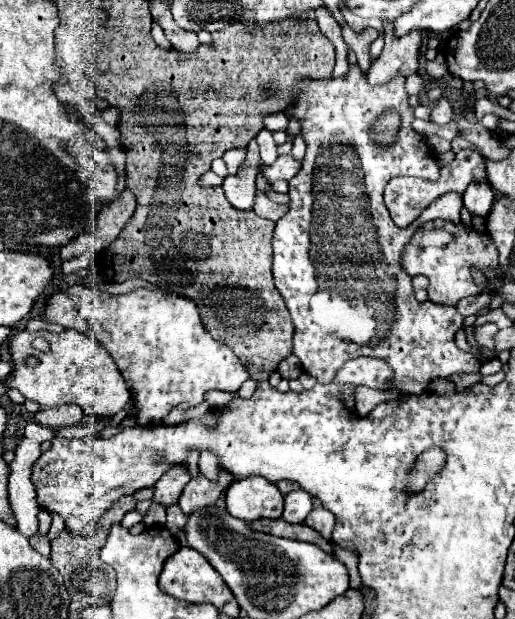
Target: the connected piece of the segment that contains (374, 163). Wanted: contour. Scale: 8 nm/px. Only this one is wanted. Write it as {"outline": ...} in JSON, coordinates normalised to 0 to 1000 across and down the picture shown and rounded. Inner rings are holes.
{"outline":[[[680,107],[676,110],[676,120],[664,123],[664,126],[652,126],[652,123],[641,123],[641,126],[629,126],[629,129],[606,129],[606,126],[590,126],[583,129],[579,136],[571,136],[567,149],[567,178],[563,178],[563,187],[571,194],[583,197],[583,220],[586,226],[594,229],[594,252],[586,258],[586,268],[583,268],[583,278],[563,291],[563,339],[559,346],[536,359],[536,372],[532,372],[532,384],[528,384],[528,397],[532,397],[532,430],[528,430],[528,439],[532,439],[532,459],[536,465],[544,468],[551,488],[555,488],[555,498],[567,511],[567,520],[571,520],[571,572],[583,578],[586,585],[586,595],[590,601],[598,601],[602,607],[610,607],[621,620],[641,620],[652,598],[660,595],[660,585],[672,585],[672,582],[687,582],[695,575],[726,575],[726,578],[746,578],[761,595],[765,595],[765,617],[761,617],[761,627],[769,627],[777,637],[819,637],[835,614],[843,611],[870,611],[874,604],[897,604],[897,601],[928,601],[932,598],[932,585],[924,582],[920,572],[913,569],[901,569],[893,562],[885,562],[882,556],[882,546],[885,546],[885,536],[897,530],[897,511],[889,507],[885,498],[878,494],[862,494],[862,491],[839,491],[839,488],[812,488],[804,481],[804,468],[800,468],[800,449],[781,436],[777,430],[777,410],[784,404],[784,397],[792,394],[792,388],[804,381],[804,375],[823,362],[823,359],[835,359],[835,355],[878,355],[878,359],[893,359],[893,336],[897,336],[897,313],[889,310],[866,310],[862,317],[850,317],[847,326],[839,326],[808,355],[808,362],[796,362],[792,368],[773,368],[761,352],[757,352],[757,342],[746,330],[746,320],[742,320],[742,310],[746,310],[746,300],[769,288],[769,284],[812,284],[812,288],[831,288],[831,291],[843,291],[847,284],[854,284],[854,268],[843,255],[843,246],[839,239],[831,236],[827,223],[819,216],[812,216],[804,207],[800,207],[800,197],[804,197],[804,174],[792,168],[792,152],[788,152],[788,142],[784,142],[784,123],[769,123],[761,126],[753,136],[742,136],[742,139],[718,139],[715,129],[711,129],[711,120],[695,110],[695,107]],[[750,174],[765,174],[777,181],[781,187],[781,210],[773,213],[773,229],[761,236],[761,239],[738,239],[730,236],[722,226],[718,226],[718,204],[726,197],[730,187],[738,187]],[[645,459],[656,459],[656,462],[703,462],[703,465],[722,465],[722,472],[699,472],[699,478],[683,478],[683,472],[629,472],[629,462],[645,462]]]}

